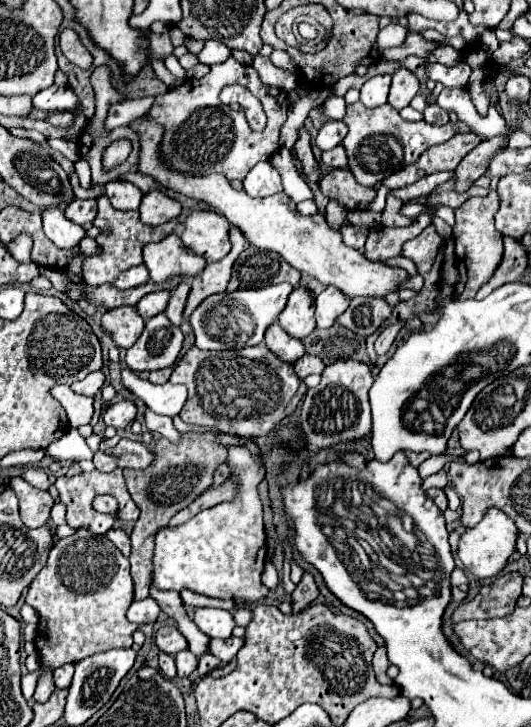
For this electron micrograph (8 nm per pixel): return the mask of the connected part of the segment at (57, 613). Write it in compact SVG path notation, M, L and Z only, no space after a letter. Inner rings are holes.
M78 529L74 535L54 543L46 569L32 581L26 603L38 611L40 623L34 645L40 655L42 675L32 701L48 701L54 691L52 673L66 663L78 663L106 649L132 647L136 623L126 619L126 611L134 601L134 583L130 563L106 535L92 535ZM70 651L70 653L68 653Z

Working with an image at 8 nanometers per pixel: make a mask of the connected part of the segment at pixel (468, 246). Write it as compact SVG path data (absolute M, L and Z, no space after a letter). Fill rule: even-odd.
M492 189L486 197L470 197L462 207L456 209L454 223L454 241L456 241L456 263L460 269L460 283L454 289L454 299L472 299L482 283L486 283L494 269L502 259L502 239L494 227L494 213L500 207L500 199L496 189Z

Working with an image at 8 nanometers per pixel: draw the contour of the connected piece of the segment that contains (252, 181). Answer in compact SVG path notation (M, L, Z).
M262 161L250 169L244 179L244 191L250 197L270 197L282 191L282 177L268 161Z

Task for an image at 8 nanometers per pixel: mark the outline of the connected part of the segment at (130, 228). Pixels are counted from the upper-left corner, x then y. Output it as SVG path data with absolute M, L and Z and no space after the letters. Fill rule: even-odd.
M106 195L98 197L98 227L110 227L112 233L110 235L100 235L96 239L96 243L102 247L102 253L96 257L86 257L82 263L82 279L86 285L104 285L114 281L114 277L118 277L118 273L122 273L122 269L134 267L142 263L142 247L150 241L160 241L164 239L168 233L174 231L174 221L150 227L144 225L138 217L138 211L118 211L110 205Z

